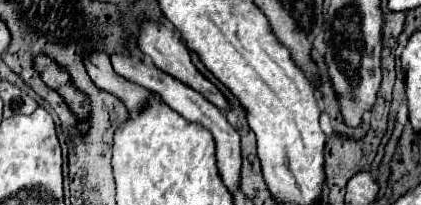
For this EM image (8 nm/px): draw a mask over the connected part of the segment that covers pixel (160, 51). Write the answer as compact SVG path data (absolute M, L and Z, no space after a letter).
M144 22L144 24L142 24L140 38L138 38L138 46L140 46L140 50L142 50L144 54L148 54L148 56L154 60L154 64L156 64L160 70L164 70L166 74L178 78L180 82L188 84L190 88L198 90L208 102L212 102L212 104L218 106L220 110L228 110L228 108L230 108L230 104L228 104L228 100L224 98L224 94L222 94L222 92L220 92L210 80L206 80L206 78L194 68L186 44L174 36L174 32L172 32L172 24L170 24L170 22L164 22L164 24Z

